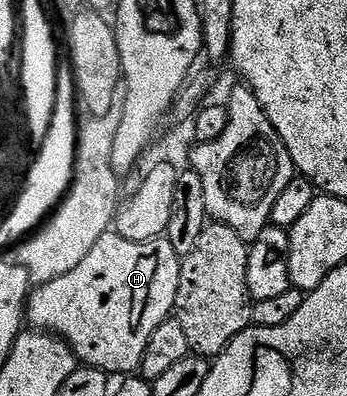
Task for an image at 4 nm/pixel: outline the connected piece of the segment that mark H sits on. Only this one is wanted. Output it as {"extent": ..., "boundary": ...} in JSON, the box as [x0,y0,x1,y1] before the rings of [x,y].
{"extent":[25,232,182,376],"boundary":[[[108,232],[104,236],[100,236],[100,240],[96,240],[96,244],[92,244],[92,252],[88,252],[88,256],[84,256],[84,260],[80,260],[80,264],[76,264],[76,268],[72,268],[72,272],[64,272],[64,276],[60,276],[43,286],[34,286],[31,289],[30,297],[26,299],[25,321],[33,329],[49,332],[68,343],[71,350],[74,351],[75,358],[78,359],[81,365],[94,366],[111,376],[117,376],[117,374],[130,376],[139,369],[149,337],[152,336],[156,328],[160,327],[163,321],[173,315],[176,288],[180,288],[181,271],[182,258],[172,248],[169,238],[163,236],[161,238],[154,238],[150,242],[133,242],[132,240],[124,240],[124,236],[120,236],[119,234]]]}

